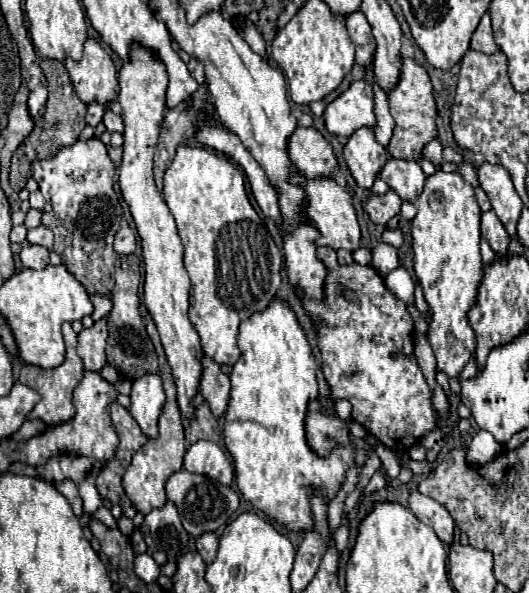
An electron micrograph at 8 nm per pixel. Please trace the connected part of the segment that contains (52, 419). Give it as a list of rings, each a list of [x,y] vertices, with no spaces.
[[[66,322],[62,324],[62,334],[64,334],[64,342],[66,342],[66,360],[64,364],[60,364],[58,368],[52,368],[52,370],[42,370],[38,366],[28,366],[24,364],[22,370],[20,370],[20,376],[18,376],[18,382],[36,390],[42,398],[40,402],[34,406],[34,410],[28,414],[28,420],[34,420],[34,418],[40,418],[42,422],[46,422],[48,426],[56,426],[56,424],[62,424],[62,422],[68,422],[72,420],[72,416],[76,414],[76,408],[72,404],[72,390],[76,388],[76,384],[80,382],[82,378],[82,360],[80,356],[76,354],[76,332],[72,330],[72,326]]]

